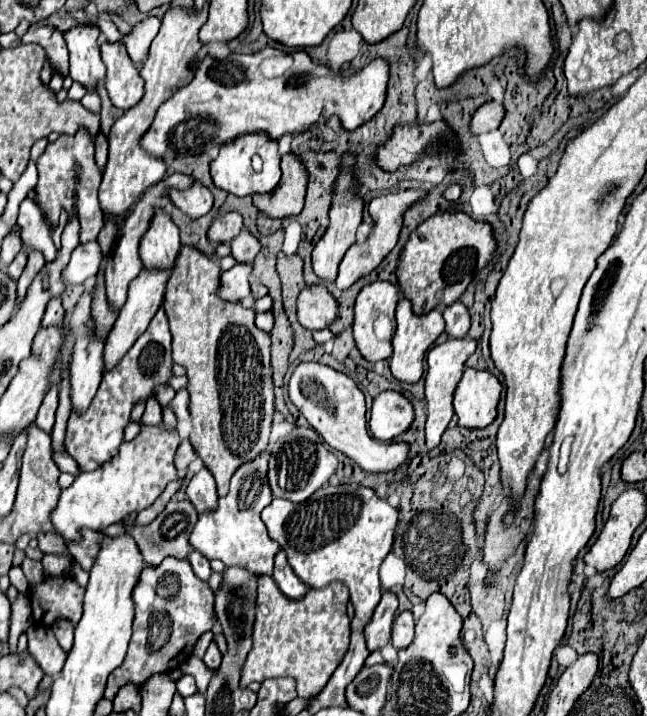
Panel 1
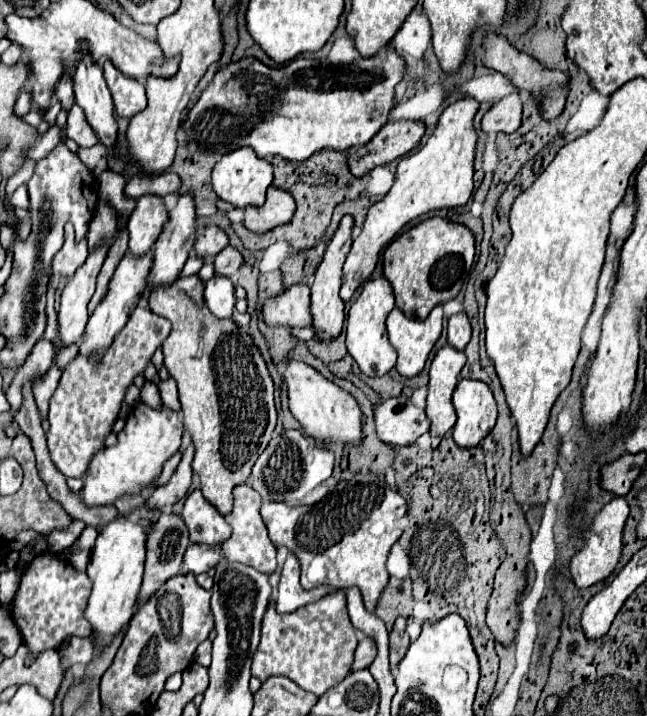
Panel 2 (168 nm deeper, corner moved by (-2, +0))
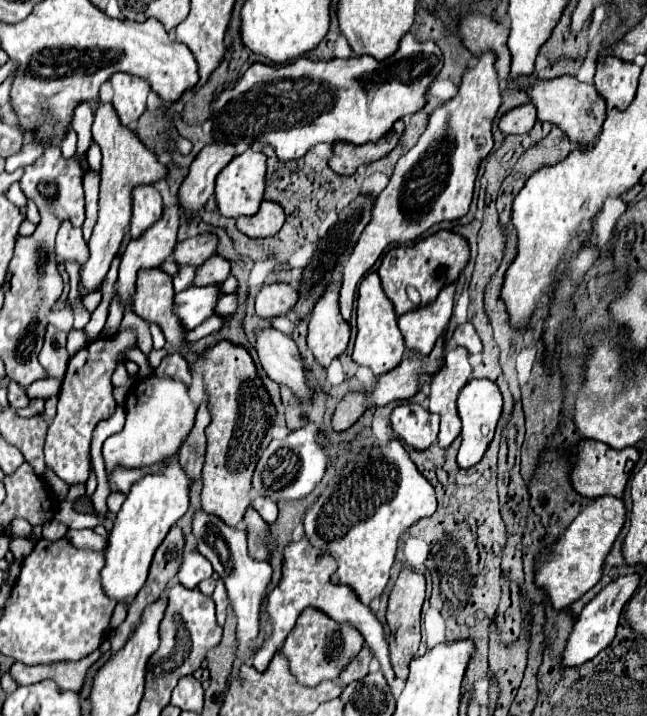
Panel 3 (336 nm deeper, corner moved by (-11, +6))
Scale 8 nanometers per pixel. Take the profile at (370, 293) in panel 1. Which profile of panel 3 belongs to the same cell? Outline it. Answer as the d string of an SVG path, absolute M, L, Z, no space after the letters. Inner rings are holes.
M368 272L358 288L358 308L356 308L356 342L354 342L354 362L360 366L370 366L374 374L386 374L396 368L404 356L404 338L396 326L396 312L392 302L382 290L380 276L376 272Z

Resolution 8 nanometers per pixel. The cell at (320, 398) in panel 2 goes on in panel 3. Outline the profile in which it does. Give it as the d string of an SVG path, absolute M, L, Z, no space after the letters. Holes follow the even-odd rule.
M274 328L260 330L256 332L256 350L262 368L274 382L286 384L302 402L312 398L314 390L308 384L302 356L288 334L282 334Z

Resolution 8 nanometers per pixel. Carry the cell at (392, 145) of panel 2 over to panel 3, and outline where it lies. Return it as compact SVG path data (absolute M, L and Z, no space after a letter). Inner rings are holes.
M398 120L392 126L392 130L384 138L380 138L380 142L376 142L376 144L352 146L352 144L338 142L336 144L336 154L330 158L332 170L338 172L338 174L354 174L360 166L384 158L386 154L390 154L398 146L398 142L404 134L404 128L406 128L404 120Z

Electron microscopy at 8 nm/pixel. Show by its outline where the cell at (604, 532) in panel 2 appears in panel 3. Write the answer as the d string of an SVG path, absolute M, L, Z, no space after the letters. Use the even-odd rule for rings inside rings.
M600 496L574 518L574 522L560 536L560 540L552 546L550 554L536 556L536 584L546 588L554 608L568 608L582 594L598 584L598 580L602 578L606 556L610 554L624 522L624 502L614 496Z

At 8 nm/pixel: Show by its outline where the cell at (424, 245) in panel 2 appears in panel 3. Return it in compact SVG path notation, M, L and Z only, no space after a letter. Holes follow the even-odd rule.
M438 230L436 234L422 238L414 244L400 244L396 248L390 248L380 264L380 280L382 280L382 288L388 294L388 298L394 304L396 314L404 314L408 310L412 310L412 302L406 294L408 286L414 286L420 296L422 302L420 306L428 306L436 300L436 296L440 294L442 288L446 288L448 284L456 284L458 276L462 274L462 270L466 268L470 260L470 244L464 236L452 232L452 230Z

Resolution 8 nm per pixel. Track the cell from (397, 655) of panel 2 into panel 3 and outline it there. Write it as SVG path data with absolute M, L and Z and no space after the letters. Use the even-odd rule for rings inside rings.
M402 570L392 592L390 592L390 602L388 602L388 612L386 612L386 624L390 626L390 660L396 672L396 678L406 680L408 676L408 664L418 652L420 644L420 610L424 604L424 594L426 594L426 584L424 576L416 574L412 570Z

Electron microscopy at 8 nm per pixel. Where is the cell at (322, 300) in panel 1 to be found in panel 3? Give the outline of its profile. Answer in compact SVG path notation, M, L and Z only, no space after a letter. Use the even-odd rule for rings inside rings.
M290 284L264 286L256 296L256 314L260 318L286 316L298 302L300 294Z

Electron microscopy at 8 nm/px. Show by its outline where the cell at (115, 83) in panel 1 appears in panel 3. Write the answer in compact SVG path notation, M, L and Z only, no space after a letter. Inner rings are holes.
M116 72L110 80L114 88L112 106L116 108L120 122L128 126L130 122L136 122L146 110L146 98L150 94L150 86L142 78L124 72Z

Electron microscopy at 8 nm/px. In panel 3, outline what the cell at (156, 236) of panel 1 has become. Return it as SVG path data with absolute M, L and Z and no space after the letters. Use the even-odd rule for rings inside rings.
M136 186L132 192L132 222L130 234L132 238L140 238L152 224L162 218L164 202L160 192L154 186Z

